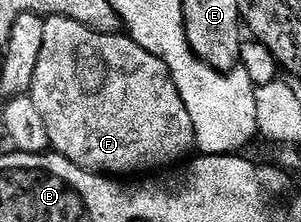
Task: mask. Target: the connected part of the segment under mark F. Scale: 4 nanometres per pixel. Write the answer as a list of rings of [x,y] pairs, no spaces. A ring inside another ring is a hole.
[[[49,17],[45,20],[44,26],[46,32],[42,38],[42,51],[38,57],[38,67],[32,80],[30,96],[34,99],[34,107],[38,107],[42,120],[46,122],[46,131],[50,134],[51,148],[55,152],[70,159],[70,163],[88,169],[92,173],[115,175],[120,179],[124,179],[127,173],[148,173],[151,169],[164,169],[167,165],[174,164],[175,161],[182,160],[181,162],[183,162],[193,152],[196,135],[194,123],[190,121],[190,111],[186,109],[186,103],[182,101],[182,95],[178,91],[168,68],[154,55],[150,55],[150,51],[138,47],[138,43],[127,35],[96,33],[82,23],[74,23],[74,19]]]

